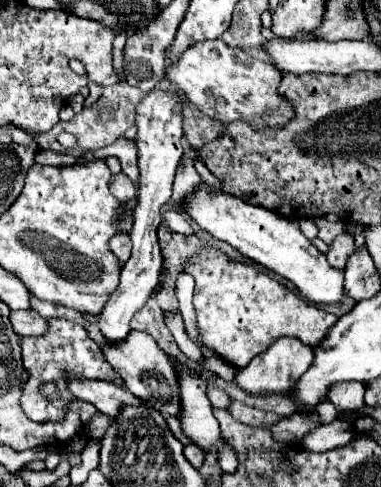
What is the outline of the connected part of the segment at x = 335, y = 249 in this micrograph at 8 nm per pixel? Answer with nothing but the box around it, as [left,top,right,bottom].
[326,232,356,270]

